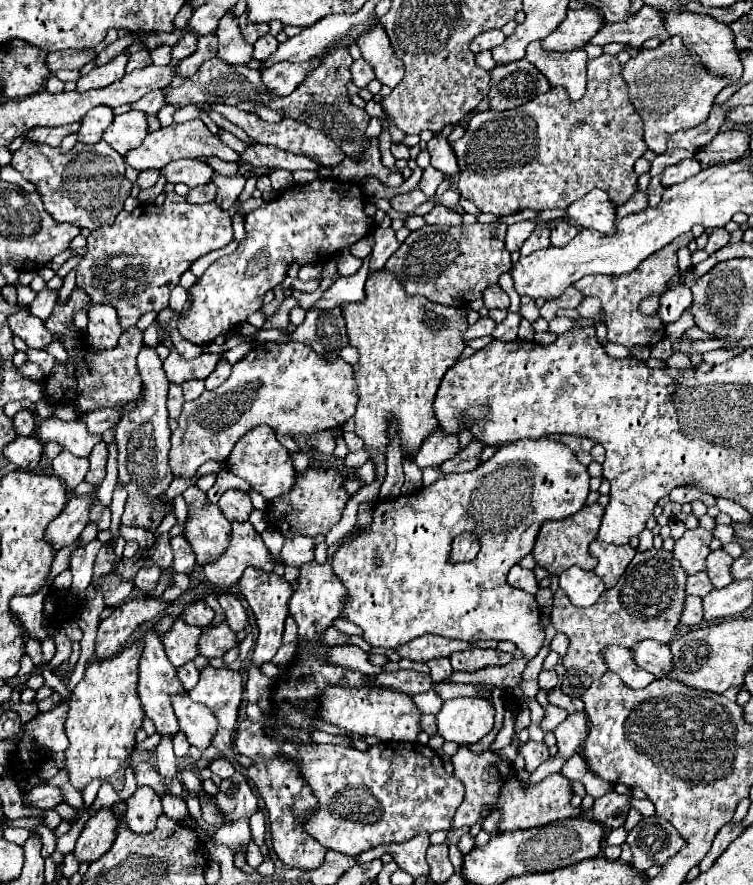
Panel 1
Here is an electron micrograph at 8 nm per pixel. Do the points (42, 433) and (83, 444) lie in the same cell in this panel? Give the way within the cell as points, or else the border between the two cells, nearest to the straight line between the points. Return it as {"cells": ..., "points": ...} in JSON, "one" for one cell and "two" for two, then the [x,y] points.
{"cells":"one","points":[[80,437]]}

